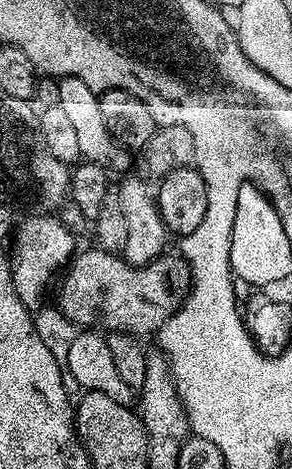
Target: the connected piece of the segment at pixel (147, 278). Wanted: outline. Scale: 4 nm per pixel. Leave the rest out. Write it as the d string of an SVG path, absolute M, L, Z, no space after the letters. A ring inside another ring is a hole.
M101 249L94 251L79 250L70 260L64 274L61 276L62 288L58 291L56 307L63 311L70 320L82 329L102 329L102 326L114 327L121 321L125 334L143 337L154 328L171 319L185 303L190 295L190 269L185 262L177 256L159 257L145 267L134 267L127 263L125 258Z

